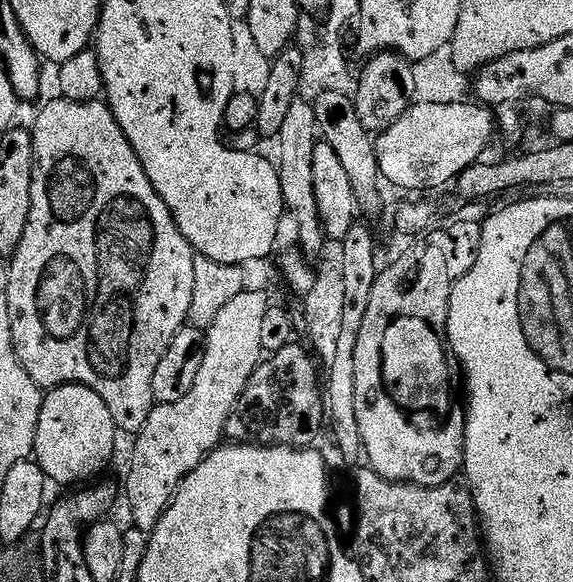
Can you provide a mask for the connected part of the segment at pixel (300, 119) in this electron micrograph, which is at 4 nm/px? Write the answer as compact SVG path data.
M300 97L293 101L289 113L285 116L285 122L281 124L281 133L277 136L279 143L279 159L277 166L281 177L281 193L286 210L291 211L295 217L294 226L299 227L300 237L298 246L308 256L314 257L325 244L325 232L323 220L319 217L319 202L315 196L313 185L313 149L321 141L317 113L306 98Z

